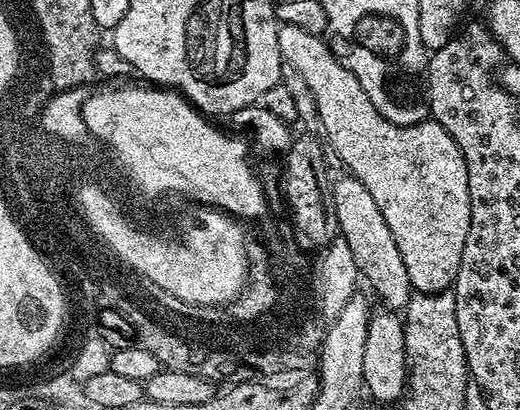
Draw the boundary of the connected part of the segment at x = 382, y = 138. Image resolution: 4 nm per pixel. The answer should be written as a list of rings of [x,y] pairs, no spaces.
[[[281,24],[277,29],[279,50],[282,61],[290,63],[299,70],[299,75],[307,82],[315,98],[318,108],[319,128],[325,131],[324,139],[329,139],[328,147],[346,164],[348,171],[363,186],[367,186],[371,198],[375,198],[375,206],[379,206],[383,214],[383,222],[387,222],[387,230],[391,230],[391,238],[395,238],[395,246],[399,246],[399,255],[403,258],[403,266],[407,266],[409,287],[413,292],[447,292],[459,274],[459,262],[463,262],[463,246],[467,242],[467,230],[471,226],[471,194],[467,190],[467,162],[451,134],[443,130],[443,126],[432,118],[426,118],[415,126],[399,126],[392,124],[357,87],[355,74],[347,70],[335,58],[328,43],[315,34],[307,34],[307,30],[299,30],[299,26]]]

